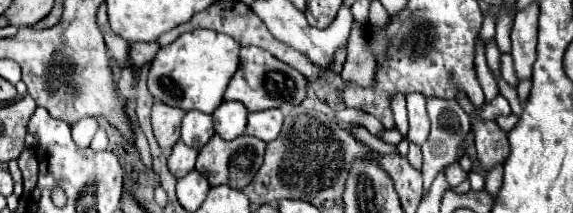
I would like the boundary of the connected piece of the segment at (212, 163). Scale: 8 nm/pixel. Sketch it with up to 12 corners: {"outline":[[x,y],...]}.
{"outline":[[214,135],[196,169],[212,187],[244,189],[262,167],[266,143]]}

